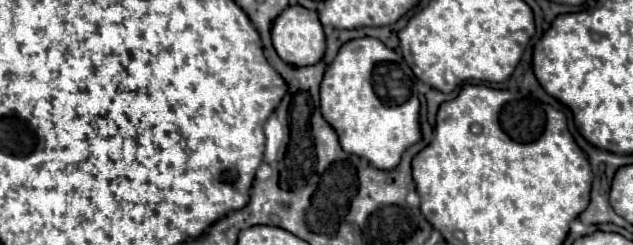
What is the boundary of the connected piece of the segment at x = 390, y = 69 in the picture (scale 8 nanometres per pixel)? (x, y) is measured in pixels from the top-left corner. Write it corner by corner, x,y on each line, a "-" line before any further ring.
362,37
348,41
340,47
336,59
328,65
320,85
320,111
324,119
338,133
340,147
346,153
366,159
372,167
382,171
396,169
402,153
420,141
420,99
416,95
416,77
404,63
404,59
382,41
374,37

